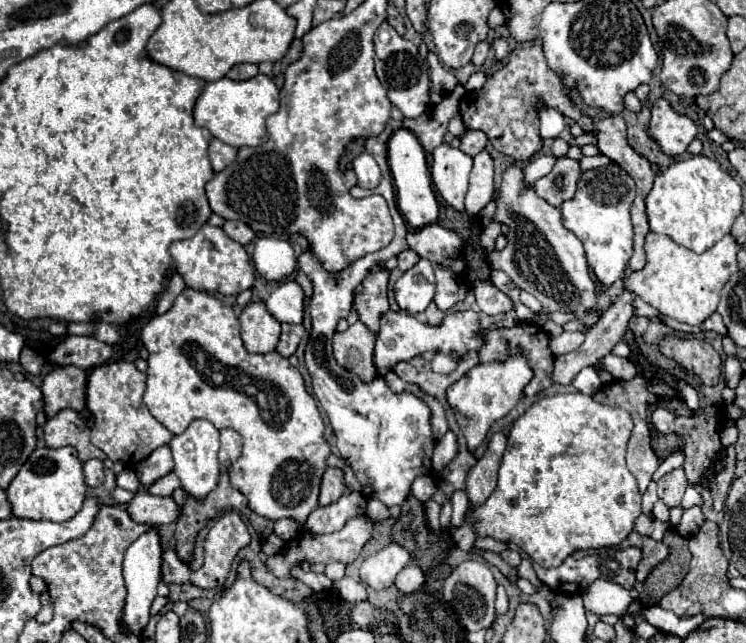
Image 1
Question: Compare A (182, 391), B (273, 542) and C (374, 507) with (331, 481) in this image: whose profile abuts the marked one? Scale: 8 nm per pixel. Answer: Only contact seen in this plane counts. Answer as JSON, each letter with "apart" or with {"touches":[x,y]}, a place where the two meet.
{"A":{"touches":[319,486]},"B":"apart","C":"apart"}

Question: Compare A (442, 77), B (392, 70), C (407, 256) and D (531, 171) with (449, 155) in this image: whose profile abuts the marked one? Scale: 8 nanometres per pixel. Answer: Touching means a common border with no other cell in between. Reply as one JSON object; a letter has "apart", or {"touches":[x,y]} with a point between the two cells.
{"A":"apart","B":"apart","C":"apart","D":"apart"}

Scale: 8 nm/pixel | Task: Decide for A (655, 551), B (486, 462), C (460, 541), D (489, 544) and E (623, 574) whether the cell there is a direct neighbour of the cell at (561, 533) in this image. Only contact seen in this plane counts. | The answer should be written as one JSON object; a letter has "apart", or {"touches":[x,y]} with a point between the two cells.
{"A":{"touches":[626,536]},"B":{"touches":[497,474]},"C":{"touches":[471,526]},"D":{"touches":[495,539]},"E":{"touches":[551,567]}}

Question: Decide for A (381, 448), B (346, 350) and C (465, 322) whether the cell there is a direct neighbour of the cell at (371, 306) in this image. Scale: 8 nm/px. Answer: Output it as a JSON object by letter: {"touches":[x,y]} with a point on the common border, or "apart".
{"A":{"touches":[361,284]},"B":{"touches":[367,327]},"C":{"touches":[379,321]}}

